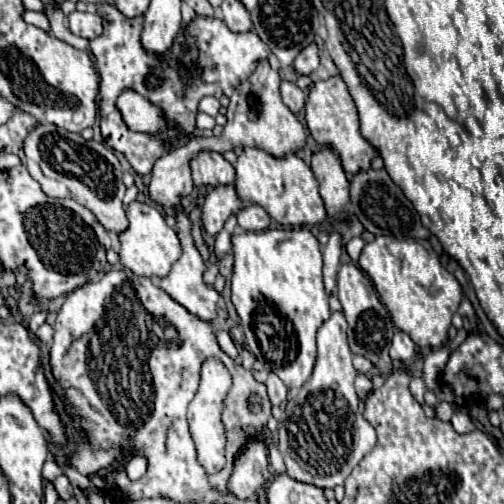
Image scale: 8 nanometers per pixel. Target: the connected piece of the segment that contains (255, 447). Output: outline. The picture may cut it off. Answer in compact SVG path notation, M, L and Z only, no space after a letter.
M262 439L250 441L244 451L236 457L234 473L230 477L228 489L238 499L254 497L254 493L264 487L272 477L268 467L268 449Z

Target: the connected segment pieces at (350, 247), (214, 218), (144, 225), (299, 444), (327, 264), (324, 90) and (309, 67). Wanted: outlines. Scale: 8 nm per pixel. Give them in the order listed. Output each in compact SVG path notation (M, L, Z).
M352 237L352 239L346 243L346 253L350 255L352 263L356 263L356 261L358 261L362 247L364 247L364 241L362 241L360 237Z
M218 185L208 191L202 205L202 223L210 235L218 235L230 215L236 215L244 203L236 197L234 185Z
M132 201L130 205L126 205L126 217L128 217L128 229L124 229L124 233L118 235L120 263L126 269L134 271L136 275L144 275L144 277L168 275L172 263L176 263L178 257L182 255L182 247L176 237L176 231L172 227L168 227L164 217L160 215L160 211L148 203Z
M332 311L330 319L318 329L318 357L312 377L288 399L284 419L278 425L278 449L292 479L312 483L320 489L336 487L346 481L360 459L376 445L374 427L358 413L352 353L346 341L346 319L342 311Z
M330 233L328 245L324 247L324 285L328 293L332 293L332 289L336 287L336 275L340 269L340 251L342 251L340 235Z
M340 75L330 77L326 81L316 81L312 85L308 101L306 101L306 117L304 119L310 135L318 141L318 145L332 145L338 151L346 173L356 175L356 173L360 173L360 169L370 169L370 163L378 155L378 151L360 135L358 111L356 111L356 105Z
M316 43L308 45L294 59L294 69L298 75L312 75L318 69L318 47Z

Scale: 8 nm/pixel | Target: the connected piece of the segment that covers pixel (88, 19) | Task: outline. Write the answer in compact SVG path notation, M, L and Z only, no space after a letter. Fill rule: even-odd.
M90 7L84 13L80 13L80 11L70 13L68 21L70 21L70 31L74 35L80 35L80 37L88 39L88 41L96 39L102 33L102 19L98 17L94 7Z

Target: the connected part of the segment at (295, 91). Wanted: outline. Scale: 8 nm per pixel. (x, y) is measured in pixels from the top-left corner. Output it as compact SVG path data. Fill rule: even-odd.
M282 81L282 101L286 103L286 107L292 111L292 113L300 113L304 109L304 101L306 101L306 95L304 91L294 85L294 83L288 83L288 81Z

